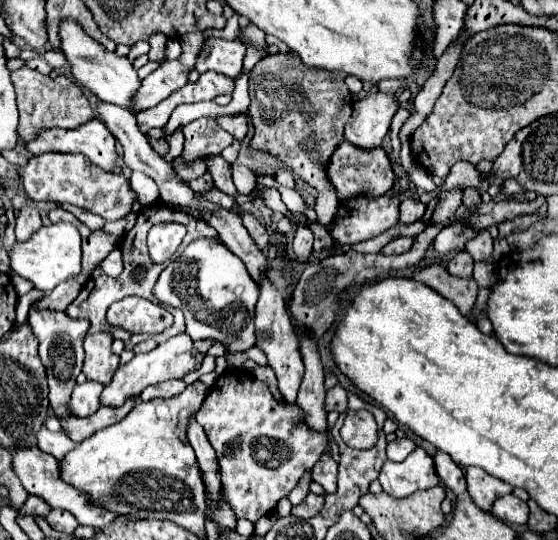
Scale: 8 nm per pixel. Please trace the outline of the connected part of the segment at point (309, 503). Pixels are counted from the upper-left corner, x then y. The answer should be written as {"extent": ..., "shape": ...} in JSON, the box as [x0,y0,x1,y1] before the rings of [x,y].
{"extent":[292,493,324,519],"shape":[[[308,493],[300,505],[292,507],[292,515],[298,519],[308,519],[308,517],[314,517],[322,509],[322,505],[324,505],[324,495]]]}

